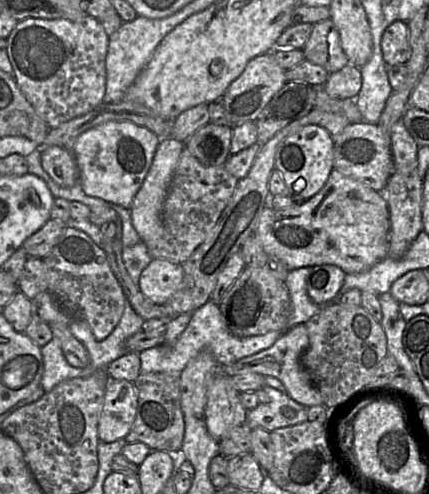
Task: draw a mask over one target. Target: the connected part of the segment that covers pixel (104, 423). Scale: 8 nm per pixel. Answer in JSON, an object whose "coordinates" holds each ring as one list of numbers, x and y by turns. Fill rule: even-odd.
{"coordinates":[[110,380,98,420,100,441,112,443,124,439,134,424,137,405,138,393,132,382]]}

